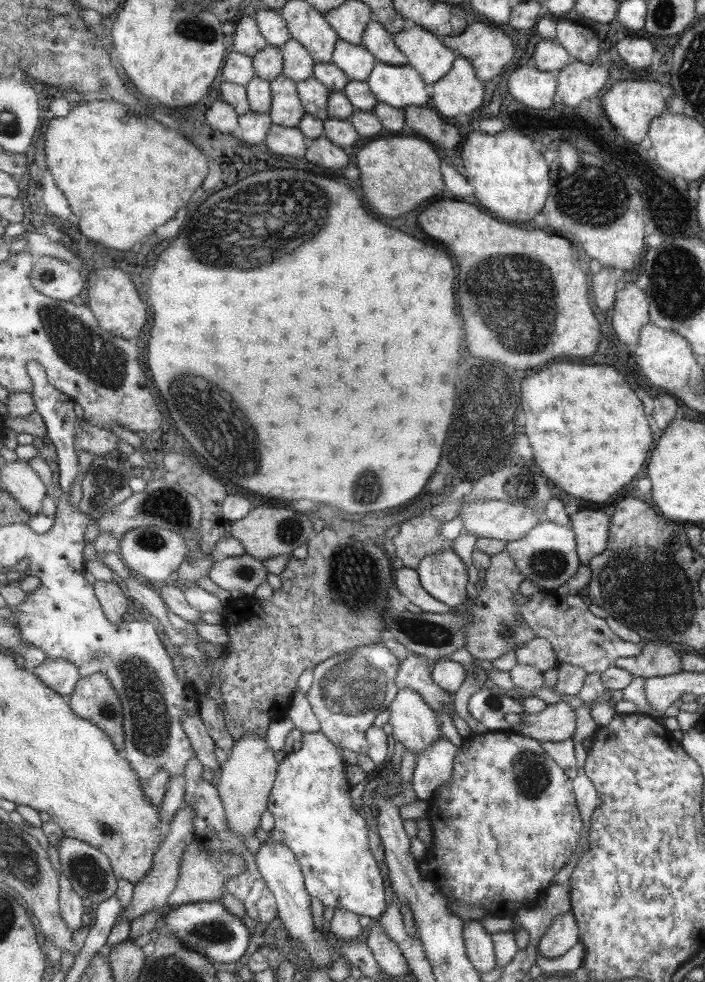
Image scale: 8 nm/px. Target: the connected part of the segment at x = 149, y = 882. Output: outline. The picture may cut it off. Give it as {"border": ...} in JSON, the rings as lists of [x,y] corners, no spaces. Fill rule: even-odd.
{"border":[[[185,806],[174,814],[172,821],[168,824],[165,838],[156,851],[150,871],[134,885],[134,895],[132,895],[130,906],[126,905],[124,908],[122,915],[128,918],[128,922],[138,918],[140,914],[162,908],[167,903],[168,897],[175,892],[176,885],[179,884],[180,862],[184,856],[184,849],[187,848],[188,843],[195,840],[192,819],[194,819],[194,810],[190,806]]]}

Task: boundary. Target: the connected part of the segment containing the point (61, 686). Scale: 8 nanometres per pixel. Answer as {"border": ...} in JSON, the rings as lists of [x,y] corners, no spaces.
{"border":[[[64,658],[59,660],[47,659],[43,664],[38,665],[34,672],[43,678],[49,687],[59,691],[68,700],[73,698],[79,682],[83,679],[80,667]]]}

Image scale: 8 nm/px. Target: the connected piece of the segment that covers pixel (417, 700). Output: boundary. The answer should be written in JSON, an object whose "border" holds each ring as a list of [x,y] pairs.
{"border":[[[409,688],[399,689],[398,695],[387,710],[390,712],[388,724],[391,727],[394,740],[401,742],[405,748],[409,749],[414,754],[415,759],[422,751],[426,751],[436,739],[442,737],[436,711],[418,691]]]}

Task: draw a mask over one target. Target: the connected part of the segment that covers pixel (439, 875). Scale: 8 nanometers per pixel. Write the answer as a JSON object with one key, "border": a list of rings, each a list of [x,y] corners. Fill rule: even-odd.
{"border":[[[509,730],[475,734],[469,741],[470,747],[468,749],[462,750],[460,747],[458,753],[454,755],[454,771],[452,771],[450,779],[434,793],[432,800],[428,801],[430,806],[428,820],[431,822],[430,826],[436,840],[424,857],[427,859],[428,866],[428,872],[424,874],[424,878],[434,881],[436,886],[440,888],[440,892],[446,896],[453,911],[462,916],[487,915],[513,919],[518,910],[533,907],[539,897],[546,893],[556,874],[564,868],[577,850],[583,824],[574,796],[573,780],[568,778],[563,767],[559,766],[559,763],[540,746],[536,739],[524,737]]]}

